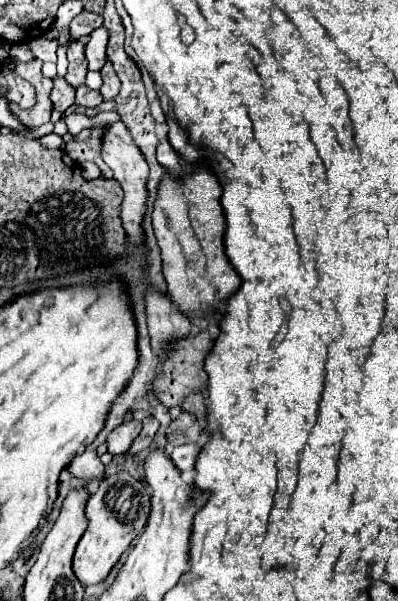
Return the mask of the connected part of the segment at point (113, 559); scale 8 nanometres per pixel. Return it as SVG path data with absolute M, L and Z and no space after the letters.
M125 471L105 477L99 483L97 491L91 495L85 513L89 519L89 527L83 533L81 541L77 543L75 557L73 557L73 571L83 585L93 585L93 583L103 581L109 575L113 565L119 561L121 553L143 531L143 527L147 523L147 515L149 515L147 485L133 479Z

